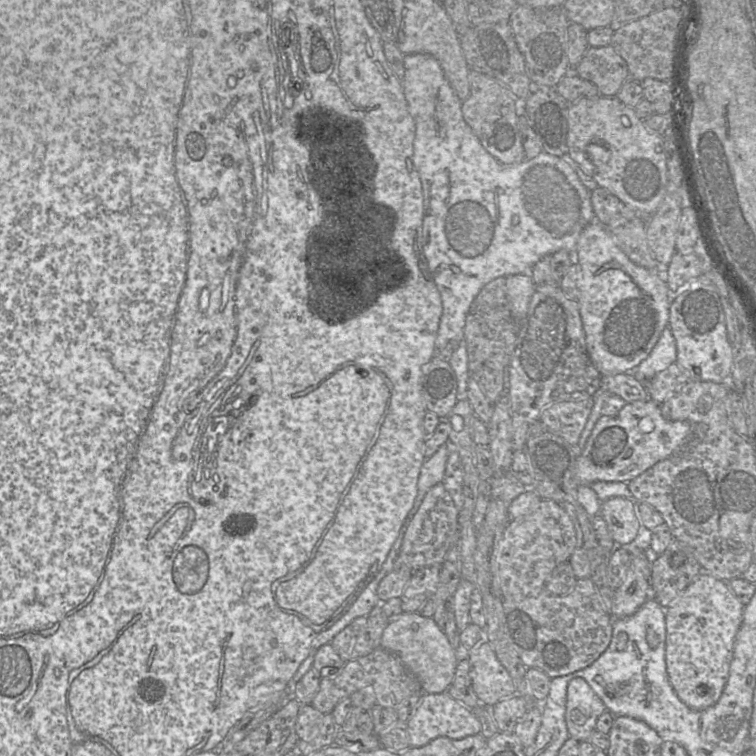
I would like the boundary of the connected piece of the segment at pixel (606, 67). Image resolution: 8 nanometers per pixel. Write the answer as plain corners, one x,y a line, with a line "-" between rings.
611,45
588,47
575,73
594,84
600,95
615,97
623,83
630,78
625,60

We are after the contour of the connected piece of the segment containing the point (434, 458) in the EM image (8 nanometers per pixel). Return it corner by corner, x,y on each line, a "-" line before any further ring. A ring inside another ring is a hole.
443,445
439,450
424,461
418,479
418,494
414,506
409,513
407,519
411,519
419,508
424,496
430,488
436,484
443,484
446,463
448,459
449,449
447,445

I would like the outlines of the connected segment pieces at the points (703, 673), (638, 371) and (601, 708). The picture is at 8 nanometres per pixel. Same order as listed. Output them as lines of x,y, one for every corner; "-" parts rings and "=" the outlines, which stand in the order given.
703,572
665,609
668,678
677,696
690,708
704,710
720,698
728,680
744,606
726,581
=
666,327
657,343
655,344
654,348
648,355
648,357
642,361
633,372
626,372
626,373
633,373
635,378
639,381
650,381
652,378
655,377
656,374
668,368
672,363
676,362
677,359
677,350
676,350
676,343
675,339
671,333
670,328
=
573,678
567,687
566,724
570,737
588,742
598,717
607,711
604,703
582,678

